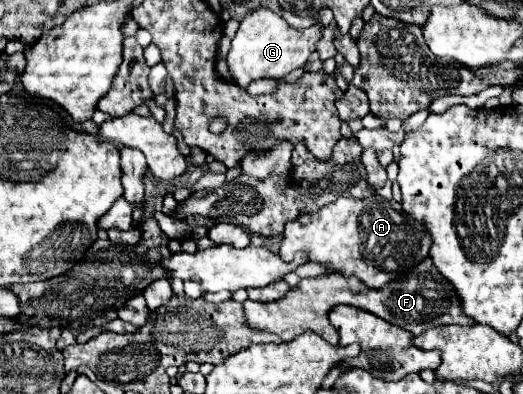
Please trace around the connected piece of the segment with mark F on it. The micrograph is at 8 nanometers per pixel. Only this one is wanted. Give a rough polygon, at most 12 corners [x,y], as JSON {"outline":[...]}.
{"outline":[[426,257],[382,289],[358,279],[302,279],[282,299],[246,299],[246,325],[330,345],[332,305],[366,309],[412,335],[470,325]]}

